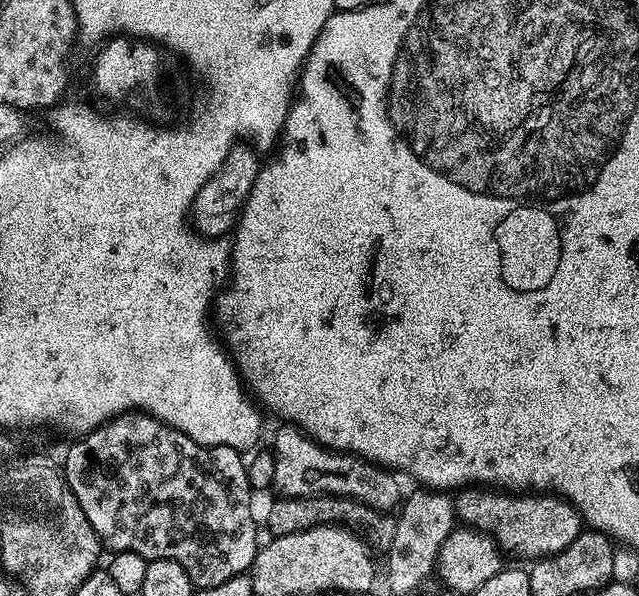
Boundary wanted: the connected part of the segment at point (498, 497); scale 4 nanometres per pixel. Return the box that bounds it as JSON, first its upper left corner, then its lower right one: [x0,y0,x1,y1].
[454,486,582,558]

